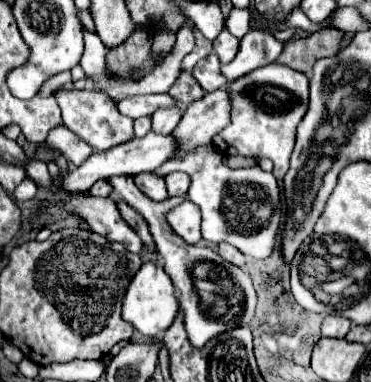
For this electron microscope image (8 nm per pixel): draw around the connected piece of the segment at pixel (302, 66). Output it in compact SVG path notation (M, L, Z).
M331 27L319 29L319 31L311 33L307 39L289 41L277 61L281 65L287 65L287 67L311 77L313 63L319 57L335 55L339 51L341 39L343 39L343 31L339 31L339 29L331 29Z

